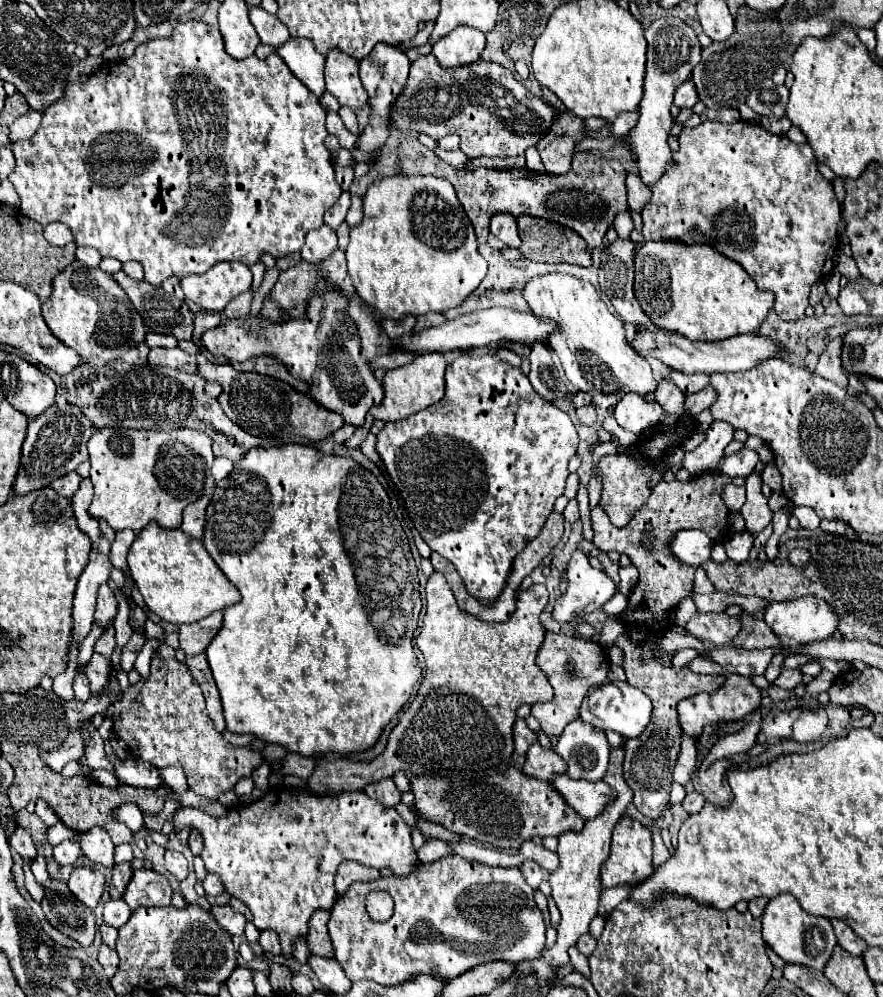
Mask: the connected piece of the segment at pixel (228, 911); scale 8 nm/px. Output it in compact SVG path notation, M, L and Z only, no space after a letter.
M213 905L211 913L215 917L215 921L219 921L219 925L223 929L227 929L231 935L243 935L245 929L245 915L233 911L233 907L221 907L221 905Z

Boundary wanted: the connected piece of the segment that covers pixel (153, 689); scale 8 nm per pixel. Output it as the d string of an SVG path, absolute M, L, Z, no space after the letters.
M153 657L149 679L145 681L141 679L137 685L131 685L123 693L123 699L107 709L107 715L115 719L115 735L127 743L129 753L133 757L149 761L159 769L171 767L171 765L183 767L189 779L189 789L209 799L217 799L219 793L233 789L239 779L251 777L251 773L263 763L261 751L255 751L249 747L233 747L223 739L219 731L215 731L215 727L211 725L211 719L207 717L207 709L205 709L205 701L199 685L195 685L187 665L175 659Z

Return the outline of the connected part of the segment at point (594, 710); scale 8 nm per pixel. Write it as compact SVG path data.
M605 681L603 685L589 690L580 707L580 718L589 721L591 725L597 725L603 731L613 729L625 739L629 739L629 737L639 737L643 733L643 729L651 719L651 709L653 709L651 699L633 685L625 681L617 681L617 683Z

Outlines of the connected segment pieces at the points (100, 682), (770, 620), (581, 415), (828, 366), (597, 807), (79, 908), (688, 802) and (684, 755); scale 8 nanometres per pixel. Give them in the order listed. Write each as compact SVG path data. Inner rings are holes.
M95 653L83 671L89 677L93 696L99 697L99 695L107 693L107 685L111 683L111 659L109 657Z
M811 595L781 603L769 603L763 619L775 635L791 637L797 643L829 639L837 629L837 615L831 605Z
M587 405L587 407L581 407L577 409L577 419L583 423L583 425L595 425L597 421L597 413L595 413L595 407L593 405Z
M841 337L833 339L827 349L821 353L819 363L815 373L823 375L825 379L835 381L839 387L847 387L847 373L841 369L841 361L839 361L839 353L841 353Z
M561 775L553 779L553 785L583 819L595 819L615 801L615 791L605 781L571 781L567 775Z
M47 881L41 907L47 921L67 937L75 939L81 945L89 945L93 941L95 915L91 909L81 905L81 901L69 891L65 883Z
M687 793L681 805L683 805L683 809L687 813L699 813L703 809L703 803L705 803L703 795L699 795L699 793Z
M683 735L681 741L681 753L673 771L673 779L681 785L685 785L687 781L691 781L691 773L695 771L695 763L697 763L697 749L695 749L695 741L689 739L687 735Z

